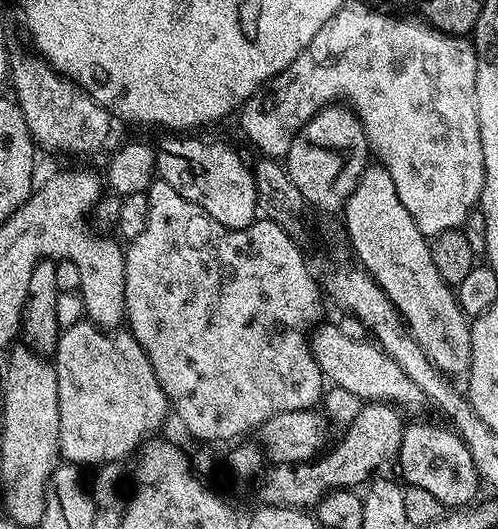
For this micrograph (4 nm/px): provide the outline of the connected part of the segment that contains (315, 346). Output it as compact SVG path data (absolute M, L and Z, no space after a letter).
M322 323L309 334L310 354L316 359L323 378L330 385L344 387L344 391L352 391L362 402L386 402L405 411L407 414L418 413L427 408L428 402L424 391L400 371L400 367L370 339L359 339L344 335L337 324Z

